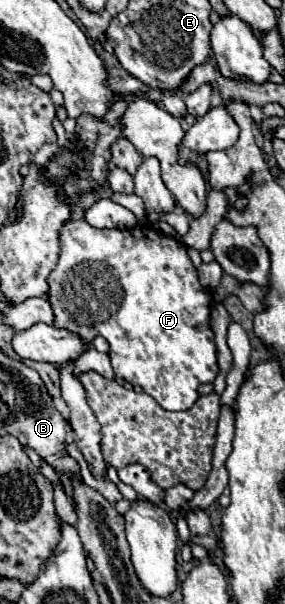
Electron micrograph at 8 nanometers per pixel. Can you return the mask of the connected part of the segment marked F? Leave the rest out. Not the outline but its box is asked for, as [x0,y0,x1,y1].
[48,219,220,411]

